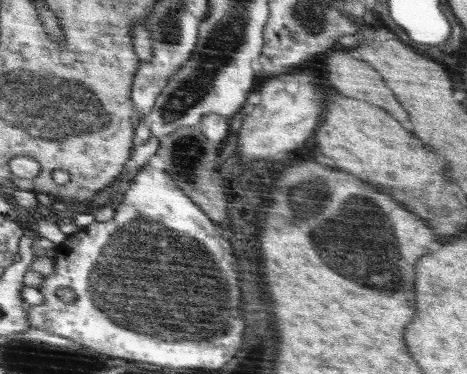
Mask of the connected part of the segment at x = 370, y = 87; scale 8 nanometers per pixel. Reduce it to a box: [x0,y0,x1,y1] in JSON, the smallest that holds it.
[321,50,408,120]

